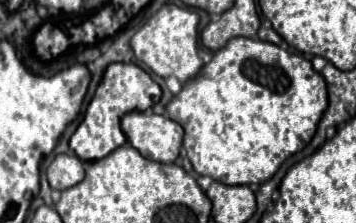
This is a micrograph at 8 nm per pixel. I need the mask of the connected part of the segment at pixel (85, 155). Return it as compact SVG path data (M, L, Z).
M109 64L107 70L103 72L103 78L95 90L95 96L85 112L83 122L71 136L69 148L83 162L93 162L93 160L105 158L109 152L113 152L115 148L119 148L127 142L127 138L119 126L121 118L127 112L149 110L155 102L159 102L159 98L161 98L159 84L155 84L143 68L139 68L137 64Z

